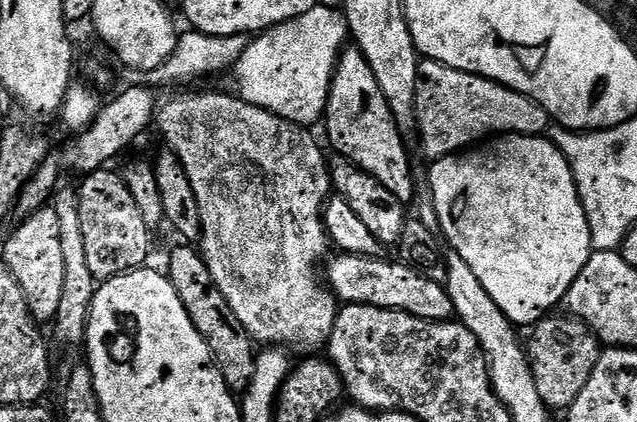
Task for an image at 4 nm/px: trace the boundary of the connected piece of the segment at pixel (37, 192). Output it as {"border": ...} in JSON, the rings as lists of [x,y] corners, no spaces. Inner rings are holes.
{"border":[[[136,83],[128,87],[124,93],[119,93],[111,102],[104,104],[99,113],[99,118],[91,124],[91,128],[86,130],[82,135],[76,136],[72,145],[67,145],[63,149],[63,154],[58,156],[52,155],[47,158],[45,164],[35,173],[35,177],[30,181],[23,189],[23,194],[19,197],[19,203],[17,206],[17,213],[20,218],[31,216],[31,214],[37,212],[38,209],[44,208],[52,200],[53,194],[60,188],[61,182],[59,182],[59,165],[63,169],[72,169],[73,172],[79,173],[78,175],[86,175],[89,173],[95,173],[97,170],[110,166],[111,160],[118,155],[122,149],[127,149],[147,128],[152,128],[153,122],[157,117],[157,100],[155,101],[155,95],[157,95],[154,88],[148,88],[142,83]]]}

